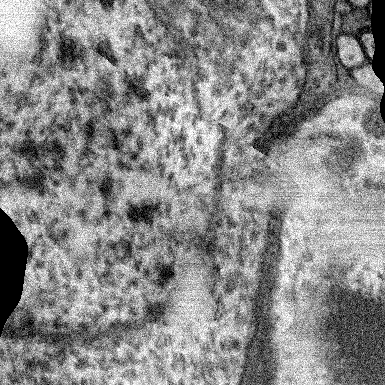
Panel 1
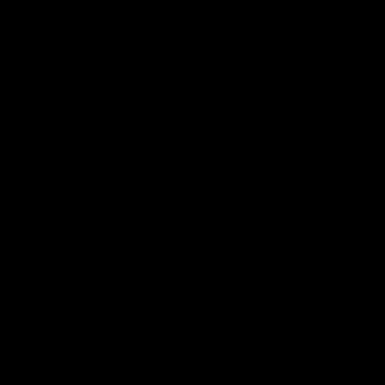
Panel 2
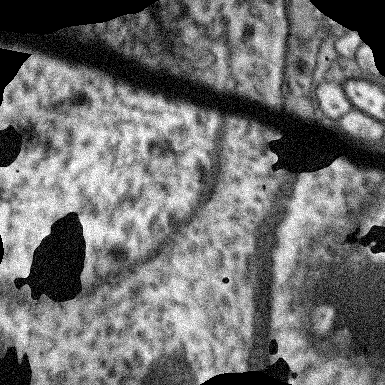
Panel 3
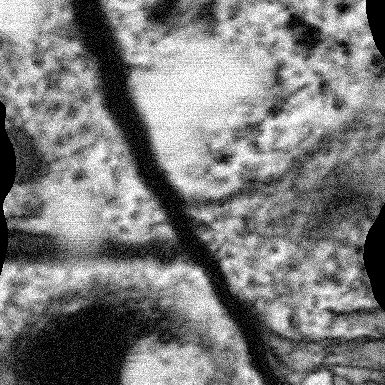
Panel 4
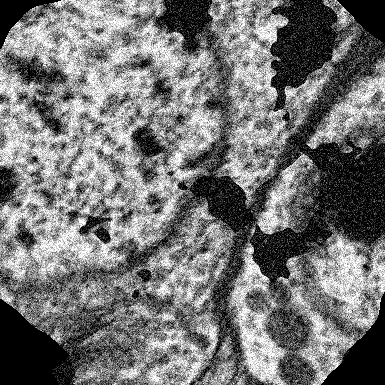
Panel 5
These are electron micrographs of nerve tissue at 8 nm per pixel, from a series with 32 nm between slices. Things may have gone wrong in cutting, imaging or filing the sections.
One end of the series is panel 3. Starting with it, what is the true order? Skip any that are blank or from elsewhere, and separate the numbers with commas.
3, 5, 4, 1

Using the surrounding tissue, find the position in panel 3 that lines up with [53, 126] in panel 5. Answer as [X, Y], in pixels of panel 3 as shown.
[78, 98]

